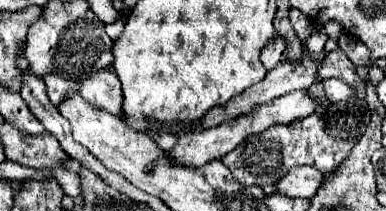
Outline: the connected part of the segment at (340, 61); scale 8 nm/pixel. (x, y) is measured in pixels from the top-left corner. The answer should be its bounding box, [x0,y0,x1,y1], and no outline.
[317,49,365,95]

